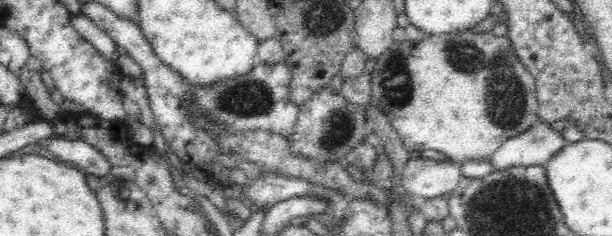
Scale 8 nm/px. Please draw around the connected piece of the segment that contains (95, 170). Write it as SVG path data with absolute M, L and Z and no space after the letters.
M52 134L32 143L50 150L60 163L95 177L105 177L112 168L111 160L94 143L85 140L70 140Z

